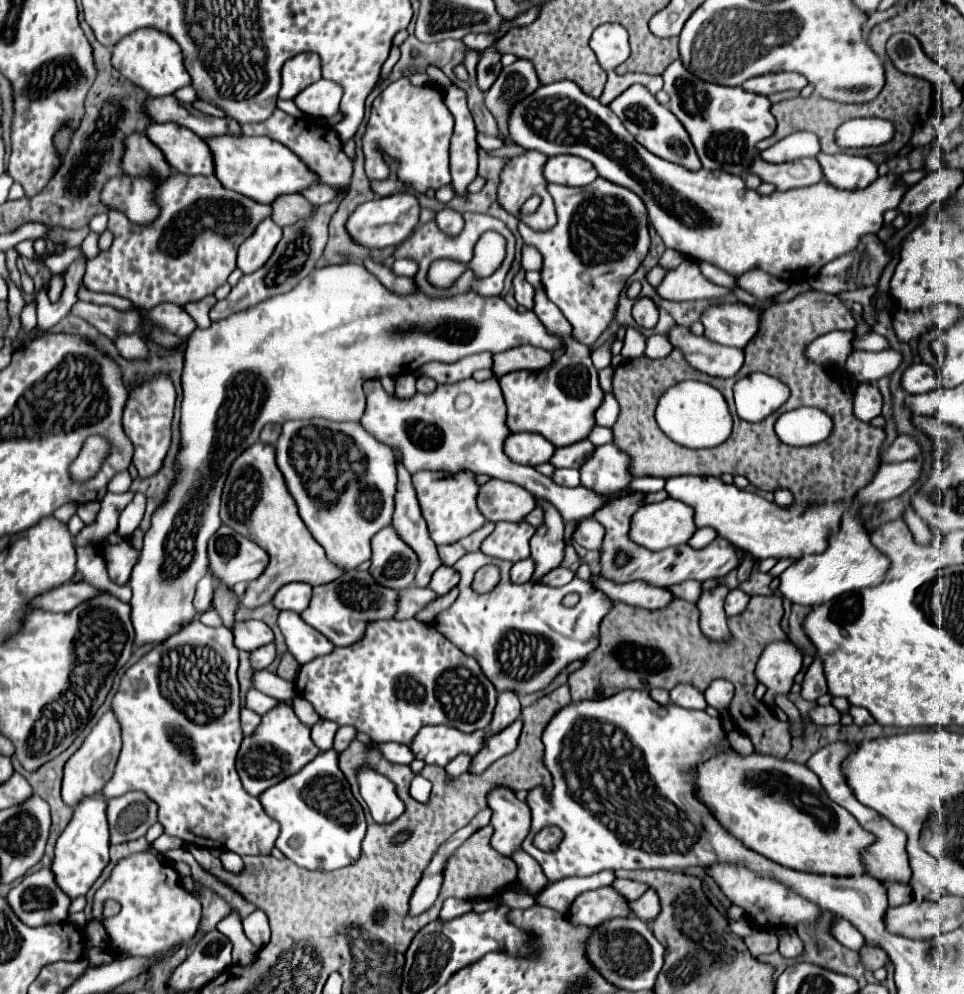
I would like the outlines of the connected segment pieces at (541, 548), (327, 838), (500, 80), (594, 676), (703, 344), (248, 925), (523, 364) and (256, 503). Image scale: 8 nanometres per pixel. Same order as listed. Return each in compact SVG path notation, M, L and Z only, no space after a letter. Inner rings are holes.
M537 499L537 505L543 507L543 523L535 529L531 537L531 557L535 561L535 575L531 581L539 581L547 571L559 567L563 559L565 539L563 539L563 517L555 507Z
M335 749L323 751L299 773L269 787L259 797L265 813L281 825L275 847L305 869L333 871L359 859L361 839L365 835L363 807L353 797L345 775L339 771L337 759L339 753Z
M517 59L513 65L503 67L501 75L497 77L497 81L485 93L485 105L495 115L507 145L511 143L509 137L507 137L507 115L509 115L509 109L517 101L521 101L523 97L531 95L539 85L541 83L537 79L533 63L527 61L527 59Z
M753 595L751 603L747 605L747 611L743 611L743 615L727 617L729 619L727 623L731 625L731 643L711 643L701 633L699 623L697 623L697 609L689 601L675 597L667 607L655 609L655 611L649 611L643 607L633 607L627 603L615 603L611 613L607 613L607 617L603 617L603 621L601 621L599 647L589 657L583 659L583 667L579 671L573 671L569 675L567 685L571 689L571 699L573 701L603 699L603 697L611 697L623 689L651 691L655 687L661 687L661 689L671 691L677 683L683 683L683 681L695 685L699 691L705 691L713 679L727 679L735 685L735 695L733 695L729 713L731 713L733 721L737 723L737 727L753 741L757 753L785 757L791 749L789 723L779 721L767 705L763 705L761 701L757 701L753 697L753 691L757 687L755 663L757 663L761 651L765 649L765 645L769 645L773 641L787 641L787 635L779 627L781 617L783 617L783 607L781 607L781 599L777 595Z
M673 325L667 331L667 339L675 349L683 351L683 357L691 367L711 377L733 377L743 365L743 351L711 343L705 337L693 335L687 327Z
M253 911L245 921L243 921L243 929L247 939L257 945L259 949L265 947L269 943L269 921L267 915L263 911Z
M513 347L511 351L503 351L499 355L493 355L491 371L495 377L507 375L511 371L527 369L527 371L539 371L547 365L551 365L553 355L549 351L537 349L537 347Z
M255 443L235 459L223 487L221 519L223 525L229 525L235 533L253 539L253 543L263 547L269 555L267 571L247 585L247 591L241 599L243 607L265 605L265 601L269 601L279 587L291 581L303 581L315 587L331 583L343 575L341 567L335 567L329 559L325 559L323 547L315 543L313 535L299 519L297 505L275 465L275 449L271 445Z

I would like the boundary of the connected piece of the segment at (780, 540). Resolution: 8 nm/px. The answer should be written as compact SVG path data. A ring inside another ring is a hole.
M679 475L679 477L669 477L665 483L665 491L671 499L683 501L695 511L695 527L713 527L719 537L727 539L733 547L739 547L741 551L749 551L755 559L767 559L767 557L793 557L799 559L809 553L819 553L825 551L829 535L839 527L843 511L849 509L847 501L837 501L837 503L823 503L815 507L805 507L805 505L791 505L789 509L781 509L777 503L767 501L765 497L759 497L749 491L741 491L735 485L723 483L719 477L697 477L697 475Z

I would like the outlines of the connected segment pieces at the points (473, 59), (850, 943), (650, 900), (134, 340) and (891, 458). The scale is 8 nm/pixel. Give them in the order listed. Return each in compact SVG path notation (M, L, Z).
M470 50L465 54L464 65L467 67L469 73L469 81L475 81L476 78L476 66L478 63L478 56L476 51Z
M841 917L835 918L831 926L831 933L839 939L839 943L843 943L845 947L849 947L853 951L861 951L861 947L865 945L865 939L861 937L861 933Z
M647 889L643 897L639 897L637 901L631 903L631 907L633 907L633 913L647 923L653 923L655 917L659 915L659 909L661 909L659 907L659 897L653 889Z
M121 335L117 341L117 349L127 361L145 361L149 357L147 345L137 335Z
M899 435L887 449L883 449L881 465L883 463L897 463L897 461L913 459L917 453L919 453L919 445L911 437Z

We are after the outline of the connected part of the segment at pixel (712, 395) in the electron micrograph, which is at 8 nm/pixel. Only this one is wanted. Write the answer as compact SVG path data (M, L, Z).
M681 381L661 395L655 419L659 429L675 443L691 449L709 449L721 445L731 435L731 413L720 391L701 381Z

